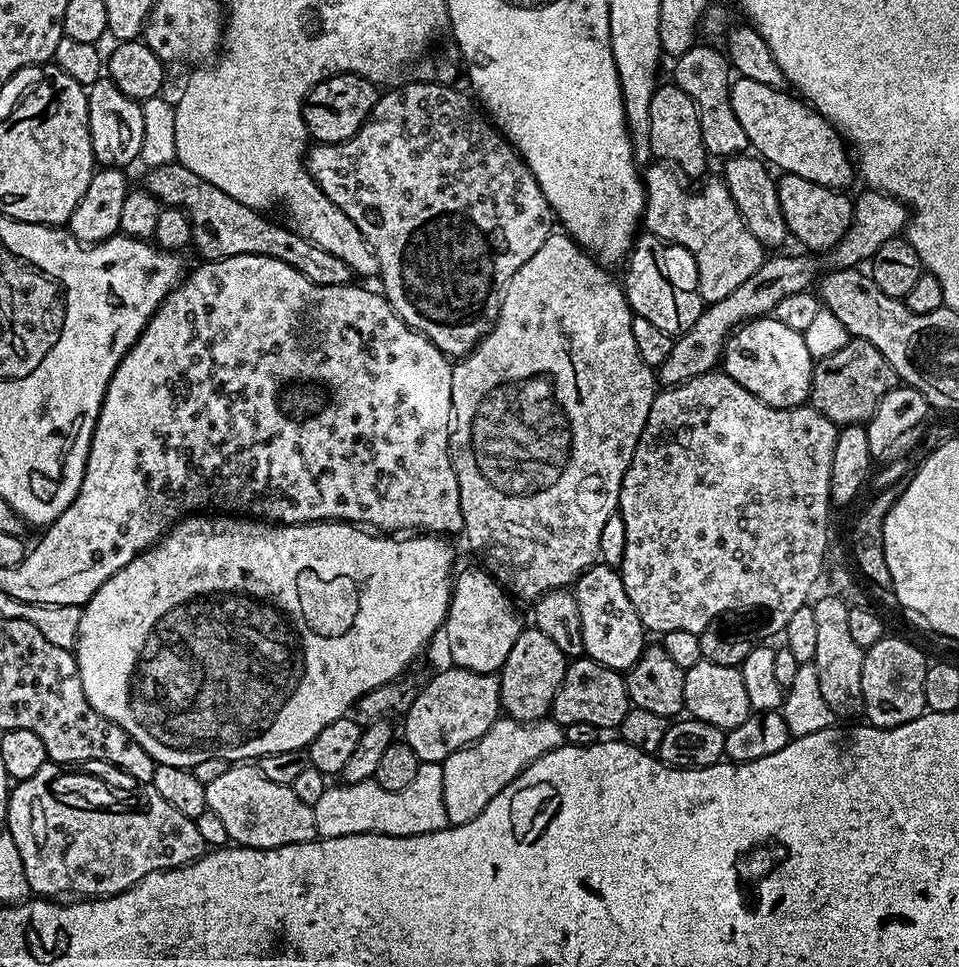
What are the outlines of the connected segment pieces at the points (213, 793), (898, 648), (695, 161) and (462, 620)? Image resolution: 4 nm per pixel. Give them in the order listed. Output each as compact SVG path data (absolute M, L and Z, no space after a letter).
M248 762L229 766L226 774L205 784L208 811L218 814L226 825L226 834L233 845L242 848L281 848L305 844L317 839L311 804L302 802L287 784L270 782L259 767Z
M885 635L883 640L874 642L874 646L870 646L864 653L864 661L862 662L862 698L864 699L863 715L866 717L867 723L873 728L893 728L894 726L902 726L906 722L914 722L914 718L924 715L926 711L926 670L930 663L929 657L924 657L924 652L916 644L911 644L908 640L903 640L900 636Z
M675 82L667 83L661 83L654 98L650 98L650 150L657 161L671 166L681 177L700 176L707 170L710 157L702 146L702 126L698 122L698 110L690 94L686 94Z
M483 567L466 568L457 571L453 579L452 600L448 604L447 618L442 629L442 636L446 638L449 660L455 667L474 670L475 673L497 673L504 665L506 655L517 641L518 634L524 629L514 606L513 599L508 596L504 588Z

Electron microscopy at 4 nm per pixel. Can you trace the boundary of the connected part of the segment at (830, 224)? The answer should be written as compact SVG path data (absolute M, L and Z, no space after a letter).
M781 175L777 183L778 202L781 204L781 214L785 216L785 224L789 233L800 244L805 244L805 249L816 254L827 253L828 249L837 244L846 234L852 221L851 199L844 197L843 191L818 186L806 178Z

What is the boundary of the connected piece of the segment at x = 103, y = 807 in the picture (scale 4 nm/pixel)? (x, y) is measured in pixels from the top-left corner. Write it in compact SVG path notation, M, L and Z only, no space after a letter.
M51 762L44 764L34 778L26 778L19 781L11 789L8 798L8 814L6 817L6 830L14 838L14 843L18 846L18 854L22 854L22 866L26 870L26 882L30 882L33 893L40 898L60 898L63 892L69 892L72 898L103 898L106 896L117 896L119 892L130 890L136 884L140 884L150 874L155 872L169 872L171 868L180 868L183 864L193 864L200 859L206 851L206 845L202 834L198 834L198 826L194 820L186 818L186 814L181 814L179 810L174 810L158 790L151 786L140 786L131 792L128 788L111 788L100 776L91 776L88 770L64 770L61 765Z

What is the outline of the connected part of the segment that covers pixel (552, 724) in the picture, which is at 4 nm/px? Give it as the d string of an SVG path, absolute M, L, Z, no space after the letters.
M511 718L496 720L482 738L442 761L442 802L446 802L449 825L465 824L470 818L478 818L478 814L486 810L486 802L490 802L498 790L506 790L506 786L510 786L530 762L563 744L564 725L551 718L531 722Z

